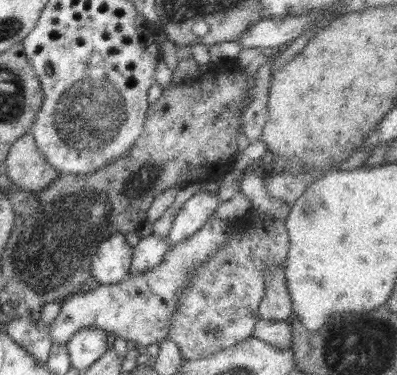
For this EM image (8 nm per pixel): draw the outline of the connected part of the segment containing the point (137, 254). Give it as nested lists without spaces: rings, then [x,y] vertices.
[[[153,232],[145,238],[141,238],[139,243],[132,247],[131,277],[137,277],[141,273],[149,273],[149,269],[157,267],[168,252],[170,243],[167,237],[162,237]]]

